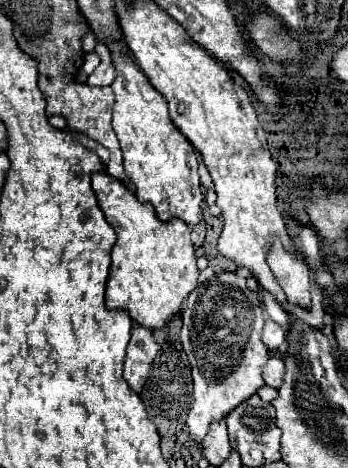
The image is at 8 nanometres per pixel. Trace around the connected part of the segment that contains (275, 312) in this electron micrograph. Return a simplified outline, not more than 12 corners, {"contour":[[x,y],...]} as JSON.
{"contour":[[260,284],[266,314],[289,336],[291,320],[266,289]]}

